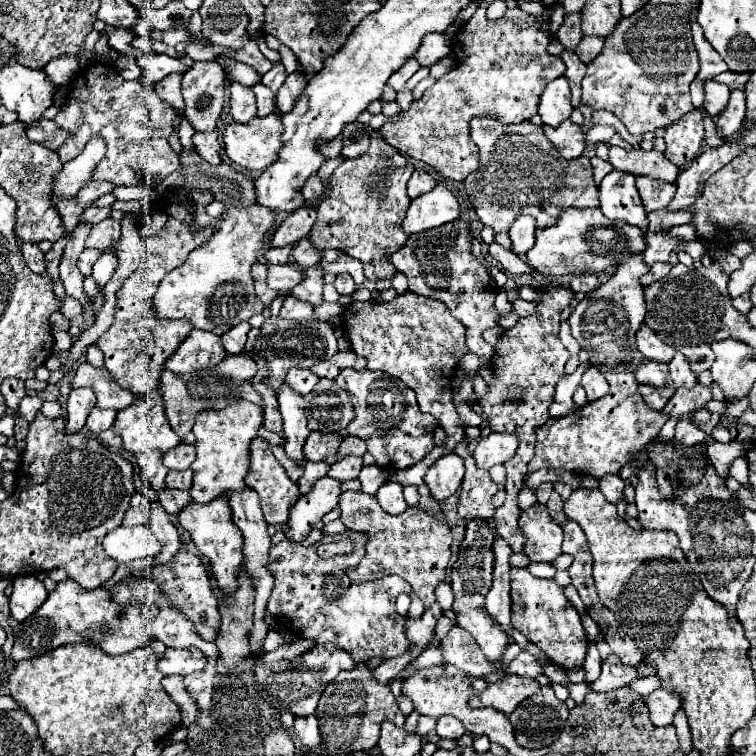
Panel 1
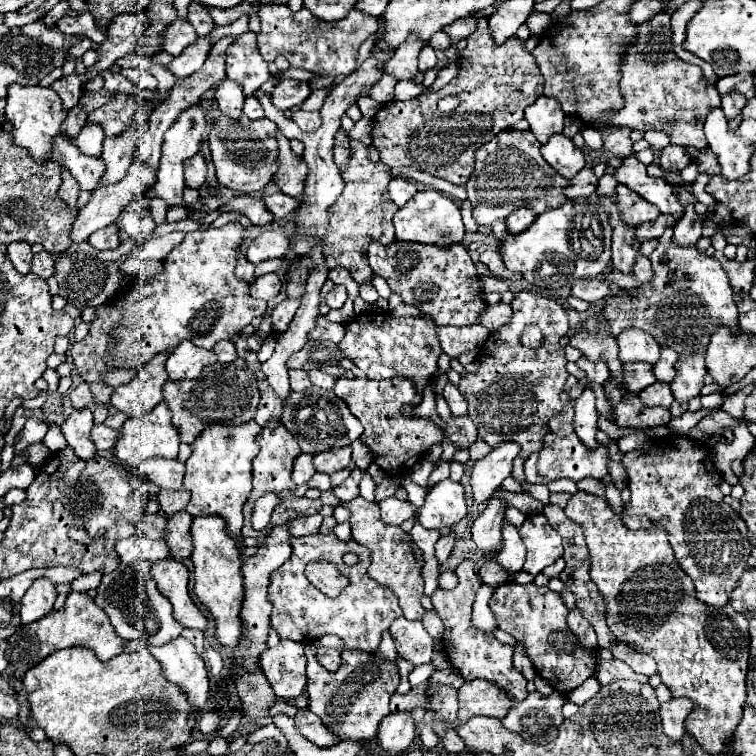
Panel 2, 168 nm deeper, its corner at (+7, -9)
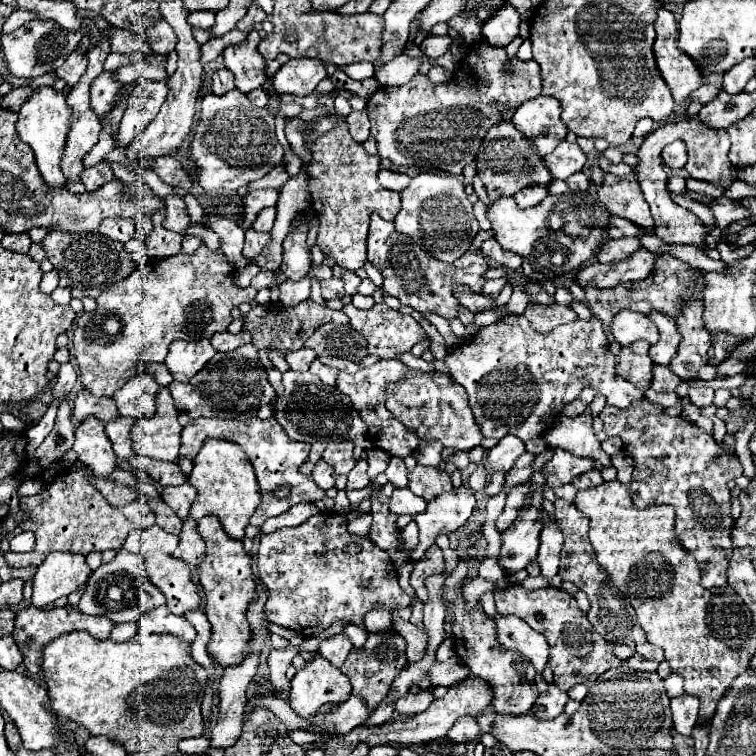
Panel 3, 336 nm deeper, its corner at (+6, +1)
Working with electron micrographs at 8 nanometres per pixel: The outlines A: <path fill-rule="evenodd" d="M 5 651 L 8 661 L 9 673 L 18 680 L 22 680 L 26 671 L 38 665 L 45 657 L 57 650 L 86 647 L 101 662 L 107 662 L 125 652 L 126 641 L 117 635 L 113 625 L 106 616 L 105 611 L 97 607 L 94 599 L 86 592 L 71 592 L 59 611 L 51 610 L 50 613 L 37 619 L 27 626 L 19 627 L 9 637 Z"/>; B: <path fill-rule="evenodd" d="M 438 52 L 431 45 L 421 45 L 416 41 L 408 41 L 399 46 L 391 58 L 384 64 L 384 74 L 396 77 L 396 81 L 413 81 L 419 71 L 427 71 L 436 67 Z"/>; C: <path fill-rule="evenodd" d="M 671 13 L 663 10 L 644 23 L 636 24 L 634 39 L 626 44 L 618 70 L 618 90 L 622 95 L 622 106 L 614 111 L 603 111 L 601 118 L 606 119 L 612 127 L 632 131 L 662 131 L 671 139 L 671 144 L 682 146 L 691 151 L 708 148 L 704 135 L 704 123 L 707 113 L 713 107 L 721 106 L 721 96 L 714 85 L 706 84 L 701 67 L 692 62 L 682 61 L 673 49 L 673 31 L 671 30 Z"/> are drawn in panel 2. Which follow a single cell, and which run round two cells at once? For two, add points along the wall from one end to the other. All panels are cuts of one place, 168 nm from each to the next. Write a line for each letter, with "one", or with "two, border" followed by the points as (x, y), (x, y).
A: one
B: two, border (422, 45), (417, 52), (417, 67), (419, 70)
C: one

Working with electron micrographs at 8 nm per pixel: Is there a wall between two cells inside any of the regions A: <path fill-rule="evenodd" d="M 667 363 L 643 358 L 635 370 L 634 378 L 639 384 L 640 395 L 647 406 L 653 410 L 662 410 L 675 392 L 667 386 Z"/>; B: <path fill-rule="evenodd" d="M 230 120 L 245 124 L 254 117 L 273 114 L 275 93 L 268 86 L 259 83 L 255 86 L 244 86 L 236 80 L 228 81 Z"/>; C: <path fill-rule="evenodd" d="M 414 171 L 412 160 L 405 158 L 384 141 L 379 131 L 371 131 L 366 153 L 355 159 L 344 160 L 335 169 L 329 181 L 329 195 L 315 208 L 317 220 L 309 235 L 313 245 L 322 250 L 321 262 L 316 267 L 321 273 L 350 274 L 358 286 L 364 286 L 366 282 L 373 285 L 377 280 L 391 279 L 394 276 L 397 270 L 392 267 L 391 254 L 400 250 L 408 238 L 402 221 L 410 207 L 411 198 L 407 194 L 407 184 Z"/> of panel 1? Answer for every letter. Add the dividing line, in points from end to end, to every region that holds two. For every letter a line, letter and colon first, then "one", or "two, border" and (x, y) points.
A: two, border (639, 385), (641, 383), (657, 386), (666, 385)
B: two, border (251, 86), (251, 91), (255, 98), (256, 115)
C: two, border (322, 250), (324, 248), (339, 249), (357, 259), (362, 265), (363, 274), (367, 281)

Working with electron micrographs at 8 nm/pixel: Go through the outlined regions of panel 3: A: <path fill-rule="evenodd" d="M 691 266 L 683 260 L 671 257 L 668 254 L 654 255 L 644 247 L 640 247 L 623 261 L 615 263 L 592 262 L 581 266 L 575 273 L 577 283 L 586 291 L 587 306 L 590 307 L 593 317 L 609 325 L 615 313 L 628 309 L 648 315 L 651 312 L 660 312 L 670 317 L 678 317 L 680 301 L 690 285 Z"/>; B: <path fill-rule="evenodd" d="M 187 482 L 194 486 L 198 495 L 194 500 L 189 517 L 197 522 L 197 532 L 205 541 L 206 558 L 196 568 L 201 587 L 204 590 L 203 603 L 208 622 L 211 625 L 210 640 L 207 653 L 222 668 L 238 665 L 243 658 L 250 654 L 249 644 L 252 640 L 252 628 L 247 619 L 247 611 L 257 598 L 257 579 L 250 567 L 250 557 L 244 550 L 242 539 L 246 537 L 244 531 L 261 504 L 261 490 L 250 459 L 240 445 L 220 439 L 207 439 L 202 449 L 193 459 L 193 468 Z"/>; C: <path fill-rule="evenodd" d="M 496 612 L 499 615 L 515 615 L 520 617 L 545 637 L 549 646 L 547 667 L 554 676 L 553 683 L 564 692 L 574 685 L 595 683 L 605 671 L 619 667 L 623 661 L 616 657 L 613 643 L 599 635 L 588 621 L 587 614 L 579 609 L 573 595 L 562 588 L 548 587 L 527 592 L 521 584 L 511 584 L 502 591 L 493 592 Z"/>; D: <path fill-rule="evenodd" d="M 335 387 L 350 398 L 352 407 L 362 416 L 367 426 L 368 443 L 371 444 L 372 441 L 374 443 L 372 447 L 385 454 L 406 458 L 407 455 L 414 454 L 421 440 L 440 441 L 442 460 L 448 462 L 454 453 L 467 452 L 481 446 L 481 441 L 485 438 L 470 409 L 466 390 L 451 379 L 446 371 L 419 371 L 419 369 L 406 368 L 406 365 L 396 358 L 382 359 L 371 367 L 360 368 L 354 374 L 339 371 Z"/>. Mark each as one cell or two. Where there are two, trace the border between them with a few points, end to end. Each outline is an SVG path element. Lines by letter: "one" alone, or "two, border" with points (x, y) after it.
A: two, border (658, 255), (652, 270), (640, 280), (626, 281), (603, 288), (588, 283), (580, 284)
B: two, border (197, 522), (203, 516), (213, 515), (219, 520), (223, 529), (230, 536), (241, 541)
C: one
D: two, border (407, 368), (396, 380), (386, 387), (384, 403), (385, 408), (420, 440)

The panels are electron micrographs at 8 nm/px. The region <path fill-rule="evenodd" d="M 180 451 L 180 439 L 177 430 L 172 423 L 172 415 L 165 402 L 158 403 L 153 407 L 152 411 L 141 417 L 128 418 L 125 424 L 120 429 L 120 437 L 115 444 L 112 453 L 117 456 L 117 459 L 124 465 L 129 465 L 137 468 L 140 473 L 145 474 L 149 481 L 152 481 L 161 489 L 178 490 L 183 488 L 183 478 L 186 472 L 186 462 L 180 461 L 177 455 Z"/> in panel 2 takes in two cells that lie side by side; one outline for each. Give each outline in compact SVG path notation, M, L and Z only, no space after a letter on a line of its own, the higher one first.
M165 402L158 403L152 411L141 417L128 418L120 429L120 437L112 453L124 465L139 468L143 461L155 457L176 459L180 451L180 439L172 423L172 415Z
M155 457L143 461L138 470L140 473L145 474L145 477L157 487L178 490L183 488L186 462L180 461L179 458Z

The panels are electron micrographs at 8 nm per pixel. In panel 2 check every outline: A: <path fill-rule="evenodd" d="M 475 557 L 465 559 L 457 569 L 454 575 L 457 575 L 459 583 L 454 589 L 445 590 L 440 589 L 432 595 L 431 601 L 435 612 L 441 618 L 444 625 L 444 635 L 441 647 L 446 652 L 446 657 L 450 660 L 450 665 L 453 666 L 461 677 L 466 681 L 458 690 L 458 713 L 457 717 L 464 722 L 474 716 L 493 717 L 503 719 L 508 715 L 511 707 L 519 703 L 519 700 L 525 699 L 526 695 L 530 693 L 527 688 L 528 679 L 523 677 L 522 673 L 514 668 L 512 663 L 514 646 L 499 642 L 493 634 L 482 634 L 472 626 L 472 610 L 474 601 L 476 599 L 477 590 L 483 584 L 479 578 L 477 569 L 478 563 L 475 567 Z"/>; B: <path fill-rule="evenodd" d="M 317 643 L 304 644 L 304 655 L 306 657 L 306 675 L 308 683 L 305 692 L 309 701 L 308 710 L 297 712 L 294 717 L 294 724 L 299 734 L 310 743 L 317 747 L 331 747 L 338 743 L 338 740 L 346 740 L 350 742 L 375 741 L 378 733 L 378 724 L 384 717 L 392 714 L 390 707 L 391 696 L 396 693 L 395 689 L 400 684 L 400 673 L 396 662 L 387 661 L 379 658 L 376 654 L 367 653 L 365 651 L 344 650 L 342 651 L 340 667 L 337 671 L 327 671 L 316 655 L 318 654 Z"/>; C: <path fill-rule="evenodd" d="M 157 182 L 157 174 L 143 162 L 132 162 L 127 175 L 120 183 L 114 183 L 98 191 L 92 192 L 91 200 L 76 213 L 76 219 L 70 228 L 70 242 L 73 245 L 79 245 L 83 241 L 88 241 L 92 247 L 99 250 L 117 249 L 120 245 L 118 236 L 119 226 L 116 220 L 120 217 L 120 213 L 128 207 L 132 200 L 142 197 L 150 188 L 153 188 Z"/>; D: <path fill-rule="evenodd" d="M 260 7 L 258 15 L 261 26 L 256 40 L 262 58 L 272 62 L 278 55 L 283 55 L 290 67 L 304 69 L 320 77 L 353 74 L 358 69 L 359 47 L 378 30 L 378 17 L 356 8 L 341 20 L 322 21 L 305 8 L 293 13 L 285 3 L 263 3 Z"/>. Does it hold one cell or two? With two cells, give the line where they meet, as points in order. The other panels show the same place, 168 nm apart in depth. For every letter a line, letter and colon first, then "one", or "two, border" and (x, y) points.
A: two, border (466, 682), (474, 679), (486, 679), (496, 682), (507, 692), (514, 703)
B: two, border (307, 710), (310, 710), (338, 739)
C: two, border (114, 223), (98, 228), (87, 240)
D: one

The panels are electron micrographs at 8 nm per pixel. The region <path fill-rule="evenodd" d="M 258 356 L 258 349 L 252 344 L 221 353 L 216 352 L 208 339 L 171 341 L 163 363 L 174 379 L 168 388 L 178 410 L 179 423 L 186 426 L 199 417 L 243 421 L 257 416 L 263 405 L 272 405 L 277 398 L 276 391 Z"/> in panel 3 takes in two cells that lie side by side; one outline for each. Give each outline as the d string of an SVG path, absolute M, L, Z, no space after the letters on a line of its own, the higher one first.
M210 340L171 341L165 363L176 382L186 384L205 368L206 363L216 355Z
M252 344L242 345L234 351L217 352L190 382L183 384L174 380L168 388L178 410L179 423L186 426L199 417L243 421L257 416L263 405L272 405L277 398L276 391L258 356L258 349Z

